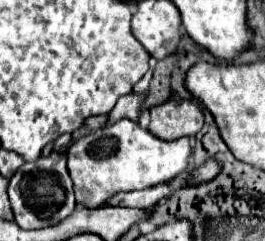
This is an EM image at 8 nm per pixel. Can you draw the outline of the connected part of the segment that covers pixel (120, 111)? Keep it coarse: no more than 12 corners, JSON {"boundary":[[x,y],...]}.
{"boundary":[[144,95],[120,97],[108,113],[110,123],[128,117],[138,121]]}

